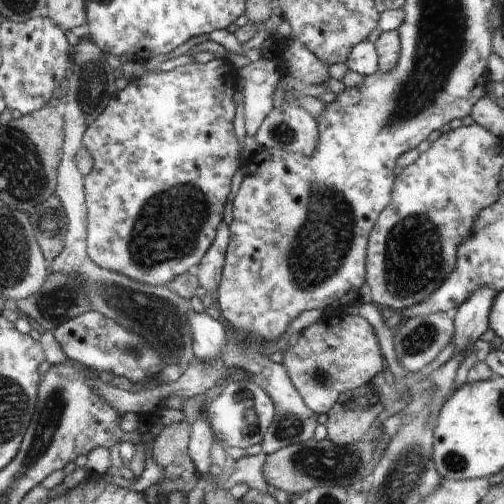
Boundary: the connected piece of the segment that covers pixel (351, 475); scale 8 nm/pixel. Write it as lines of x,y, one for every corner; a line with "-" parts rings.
310,439
304,444
292,444
266,455
264,478
269,486
280,488
294,499
317,486
362,487
362,480
369,480
376,470
376,460
383,455
378,448
378,440
357,441
351,445
335,445
330,439

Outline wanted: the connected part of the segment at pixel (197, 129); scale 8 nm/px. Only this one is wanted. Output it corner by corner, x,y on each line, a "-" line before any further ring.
215,57
207,63
186,64
174,70
146,72
139,79
126,85
122,90
116,90
100,116
87,125
83,136
83,147
93,158
93,167
88,176
83,177
83,189
88,212
86,226
86,244
88,256
95,265
120,273
134,282
148,286
164,286
183,272
194,271
197,264
207,254
216,240
220,225
224,224
224,206
232,190
232,180
237,172
242,172
247,155
243,152
243,138
238,136
238,87
242,81
239,68
234,66
226,57

